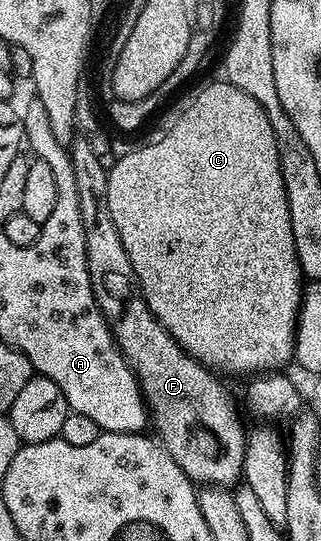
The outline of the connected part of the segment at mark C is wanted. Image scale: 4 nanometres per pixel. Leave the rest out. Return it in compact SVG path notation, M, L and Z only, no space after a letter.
M226 82L201 89L199 97L188 106L183 117L160 140L155 140L144 148L135 148L132 152L123 152L116 165L108 171L107 181L109 214L113 218L113 226L117 226L117 234L121 234L121 242L125 242L125 254L129 254L129 262L133 262L139 289L143 291L145 302L149 302L149 310L153 310L161 326L165 326L165 330L183 347L184 352L188 352L204 368L218 370L220 373L271 374L276 370L286 369L283 367L292 363L295 354L295 325L299 323L299 308L303 304L305 277L297 258L297 246L293 242L287 187L281 174L273 126L269 126L269 118L265 118L265 110L261 110L257 98Z

